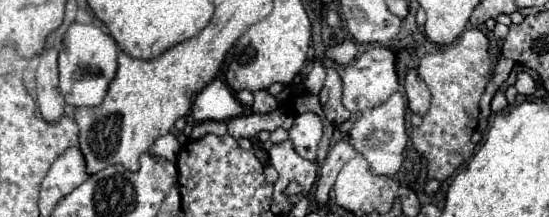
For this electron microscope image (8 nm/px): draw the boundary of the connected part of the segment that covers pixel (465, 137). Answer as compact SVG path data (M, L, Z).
M470 27L460 35L456 43L444 47L442 51L426 53L420 59L416 71L432 91L432 105L430 111L424 115L422 125L412 131L412 143L416 151L426 159L430 179L444 181L474 155L476 145L470 141L470 137L478 125L478 103L486 83L490 81L492 69L488 49L490 39L486 37L486 33L480 27Z

